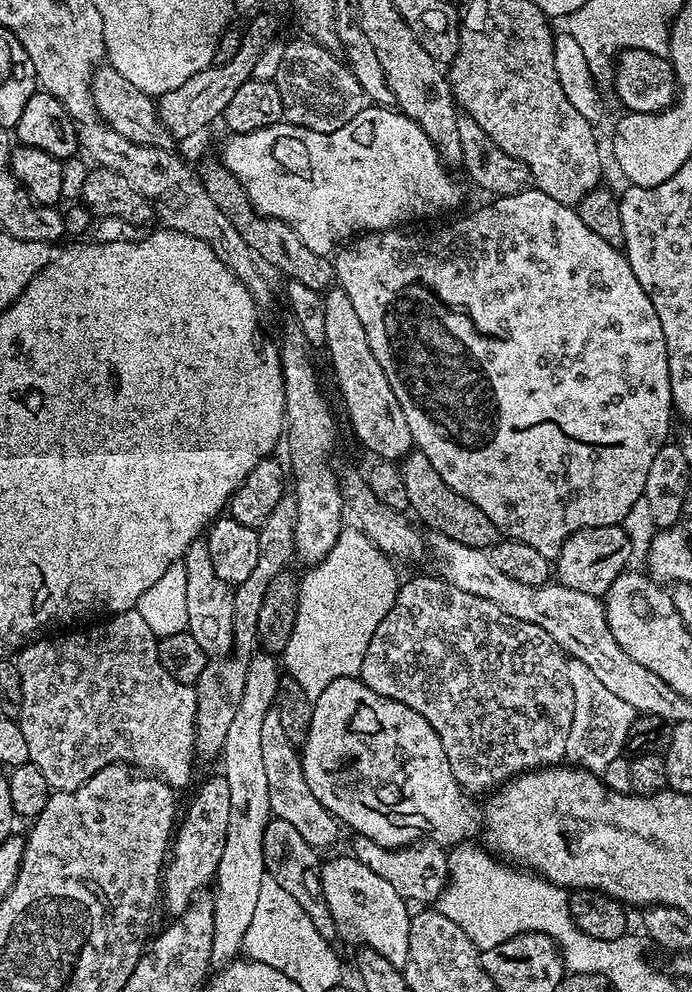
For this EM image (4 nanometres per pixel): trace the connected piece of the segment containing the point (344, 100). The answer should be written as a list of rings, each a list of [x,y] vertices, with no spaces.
[[[307,38],[299,39],[293,44],[290,42],[284,44],[282,66],[278,66],[278,74],[274,81],[278,94],[282,94],[284,120],[289,124],[297,124],[310,130],[333,132],[346,126],[346,122],[350,122],[350,118],[354,118],[365,108],[364,91],[362,86],[358,86],[358,78],[354,78],[354,74],[348,69],[348,65],[343,59],[337,58],[333,53],[327,52],[320,44]]]

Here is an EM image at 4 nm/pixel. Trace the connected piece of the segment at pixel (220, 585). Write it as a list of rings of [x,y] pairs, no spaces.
[[[207,539],[190,542],[184,551],[183,564],[186,566],[186,622],[188,632],[202,646],[209,658],[227,656],[234,642],[234,588],[222,582],[210,563]]]

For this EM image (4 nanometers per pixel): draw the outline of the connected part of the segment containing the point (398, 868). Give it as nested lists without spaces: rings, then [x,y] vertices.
[[[357,835],[356,841],[350,848],[351,855],[356,857],[362,866],[369,870],[374,870],[374,874],[386,878],[394,890],[409,902],[417,900],[420,906],[428,906],[431,902],[439,901],[440,895],[444,892],[444,887],[448,884],[448,852],[441,845],[435,842],[423,842],[417,848],[400,848],[397,852],[391,852],[388,848],[383,848],[372,836]]]

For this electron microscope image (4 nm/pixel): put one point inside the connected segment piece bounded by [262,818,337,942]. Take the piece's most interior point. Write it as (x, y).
(288, 858)

